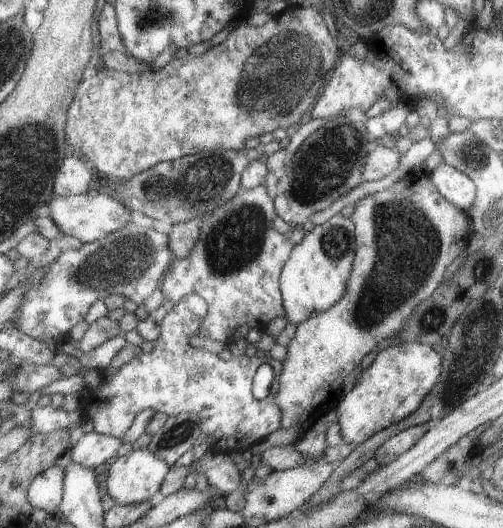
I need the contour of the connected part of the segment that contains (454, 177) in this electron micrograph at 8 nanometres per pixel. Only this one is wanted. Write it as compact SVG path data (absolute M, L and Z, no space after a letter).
M439 165L429 175L435 189L443 195L443 199L467 215L467 209L473 205L475 199L473 181L451 165Z

